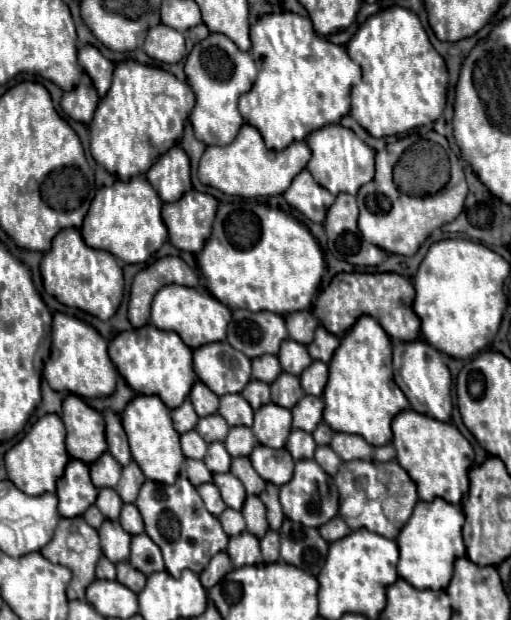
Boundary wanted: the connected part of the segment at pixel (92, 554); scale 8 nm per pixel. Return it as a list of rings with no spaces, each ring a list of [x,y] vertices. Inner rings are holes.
[[[61,518],[53,540],[41,550],[41,554],[47,560],[67,566],[71,570],[73,578],[67,586],[67,598],[69,600],[85,600],[85,590],[87,590],[89,582],[95,580],[95,566],[101,556],[101,544],[99,544],[97,530],[91,528],[83,518]]]

